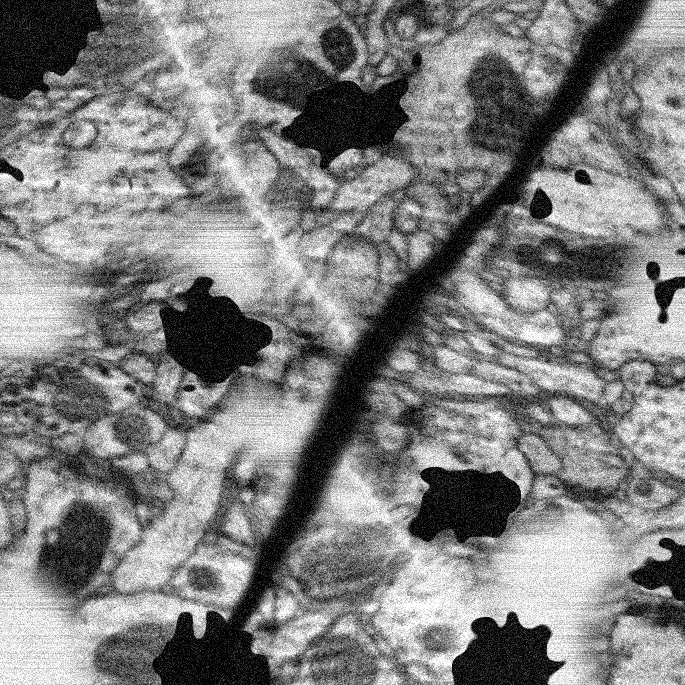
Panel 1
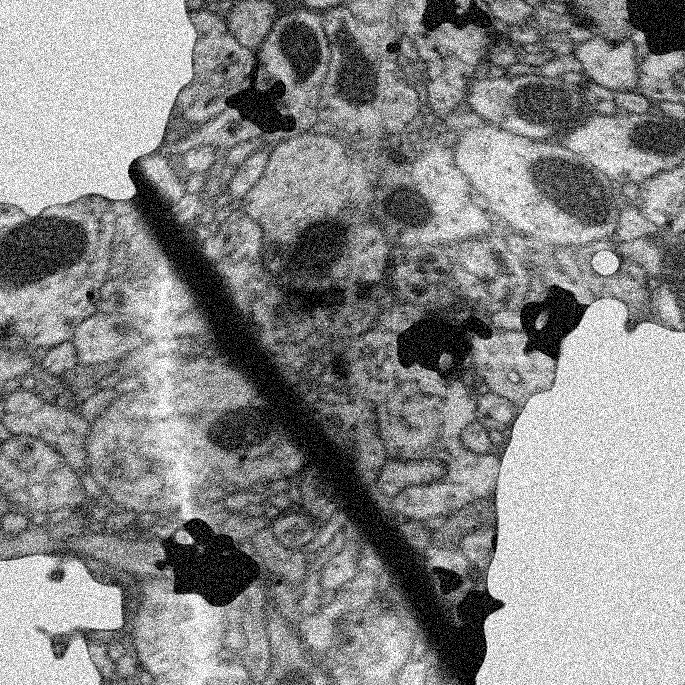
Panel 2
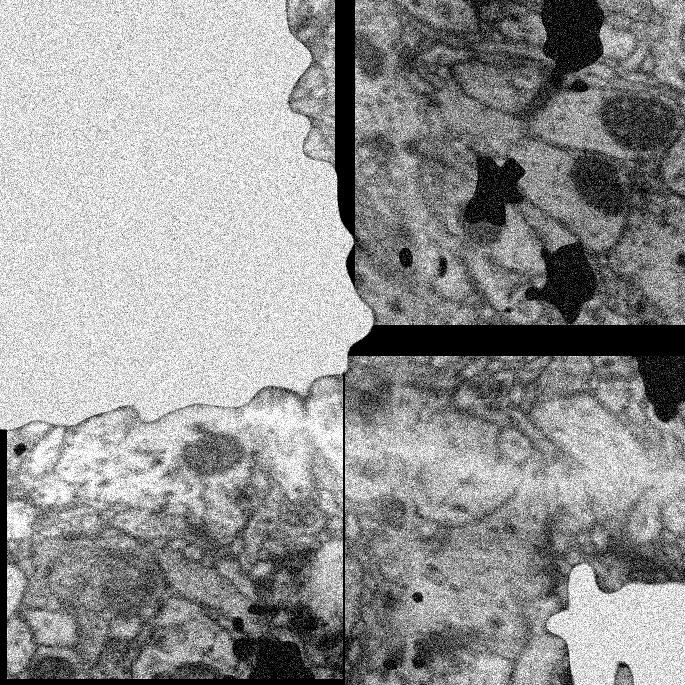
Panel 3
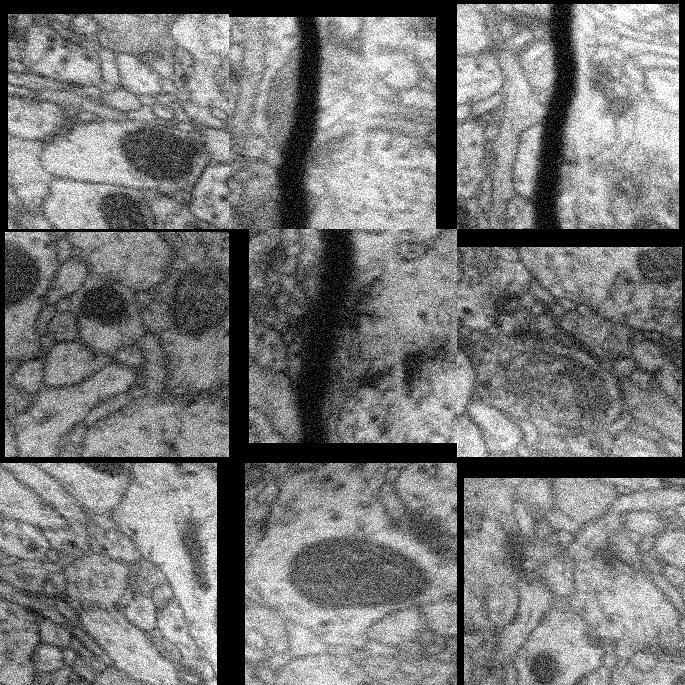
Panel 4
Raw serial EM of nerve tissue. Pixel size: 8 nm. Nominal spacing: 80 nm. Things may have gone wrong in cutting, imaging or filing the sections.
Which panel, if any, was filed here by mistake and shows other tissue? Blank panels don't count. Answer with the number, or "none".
1

